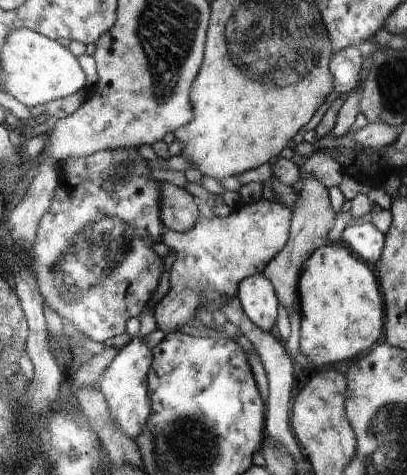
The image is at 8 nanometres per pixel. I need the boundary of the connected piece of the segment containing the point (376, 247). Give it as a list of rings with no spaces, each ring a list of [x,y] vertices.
[[[370,222],[363,225],[347,225],[340,242],[346,243],[360,258],[372,265],[381,261],[384,235]]]

